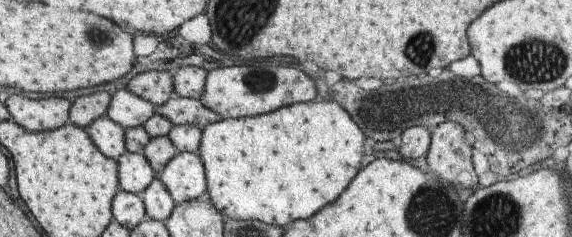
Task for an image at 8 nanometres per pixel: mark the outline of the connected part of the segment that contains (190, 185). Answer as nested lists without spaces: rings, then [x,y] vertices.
[[[179,153],[156,177],[167,187],[178,206],[196,200],[207,192],[206,167],[196,153]]]

